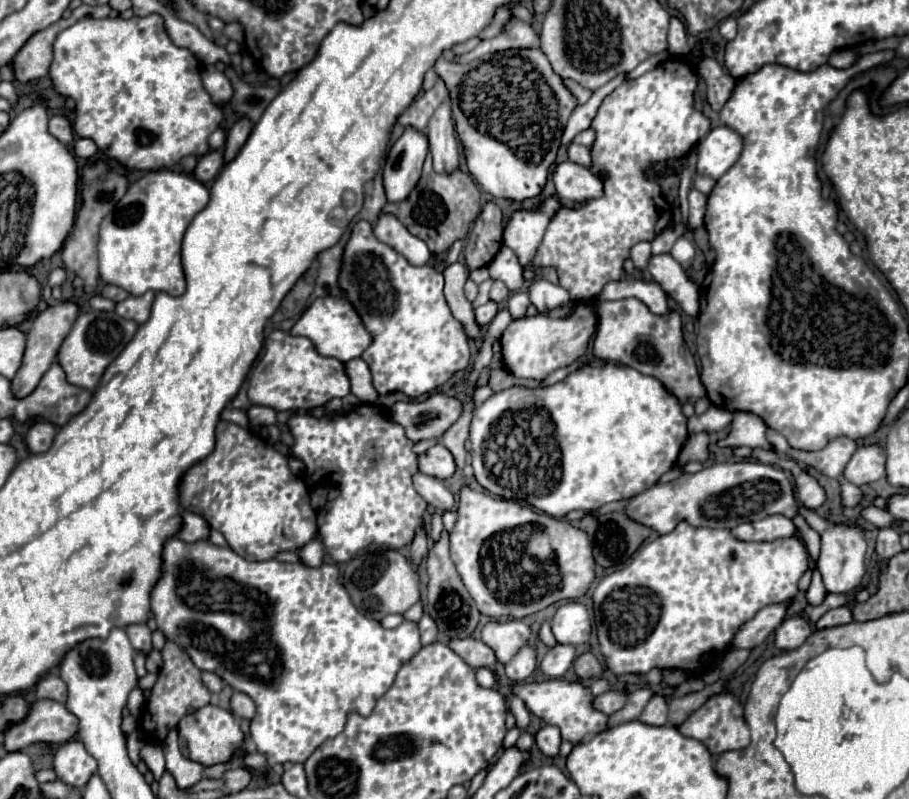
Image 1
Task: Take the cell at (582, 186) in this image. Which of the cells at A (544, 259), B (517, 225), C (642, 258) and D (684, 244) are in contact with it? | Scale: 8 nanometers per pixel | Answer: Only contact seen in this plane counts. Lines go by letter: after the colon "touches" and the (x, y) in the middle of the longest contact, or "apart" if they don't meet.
A: touches (601, 182)
B: touches (561, 199)
C: apart
D: apart

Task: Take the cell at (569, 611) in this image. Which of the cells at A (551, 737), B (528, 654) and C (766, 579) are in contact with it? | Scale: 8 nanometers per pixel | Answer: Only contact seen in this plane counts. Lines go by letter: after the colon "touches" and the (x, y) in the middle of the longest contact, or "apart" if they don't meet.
A: apart
B: apart
C: touches (592, 620)

